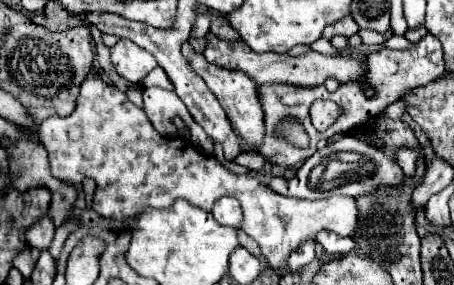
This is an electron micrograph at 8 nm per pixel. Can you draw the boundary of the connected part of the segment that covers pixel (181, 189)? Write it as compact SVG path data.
M86 77L86 81L80 87L78 105L72 115L68 117L48 117L38 127L38 139L48 149L52 175L60 181L68 183L82 183L82 179L92 177L96 181L96 193L92 209L108 219L124 221L128 217L134 217L142 213L146 207L154 209L166 209L172 207L176 199L186 199L194 207L200 207L204 211L212 209L212 203L220 199L222 195L236 197L240 201L244 219L240 229L254 237L256 243L262 249L262 255L268 261L268 267L286 267L290 253L306 239L316 235L322 229L334 231L340 237L352 237L356 231L356 225L360 221L360 211L356 207L354 197L332 197L332 199L320 199L320 201L304 201L294 197L284 197L274 193L264 181L260 181L256 175L236 175L230 173L226 167L218 163L216 157L200 153L188 139L182 137L164 137L160 135L150 119L146 117L144 109L130 103L124 91L120 91L112 81L102 81L100 77Z

